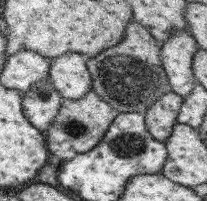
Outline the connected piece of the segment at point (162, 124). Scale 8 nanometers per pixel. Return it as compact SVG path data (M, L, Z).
M173 90L161 94L143 113L146 128L149 134L166 144L173 133L173 126L177 121L177 114L181 109L184 97L177 95Z

